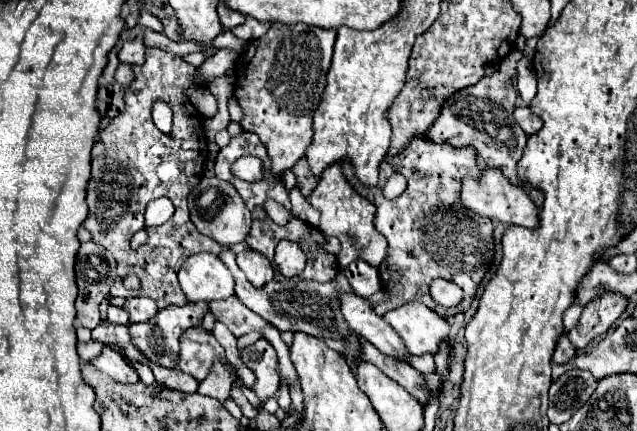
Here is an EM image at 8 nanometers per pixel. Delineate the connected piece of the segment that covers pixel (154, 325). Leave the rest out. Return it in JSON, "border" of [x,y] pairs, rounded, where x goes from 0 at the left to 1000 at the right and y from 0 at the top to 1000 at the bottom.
{"border":[[[295,701],[292,710],[267,710],[257,719],[248,719],[248,729],[235,747],[223,752],[204,752],[201,770],[207,784],[207,798],[239,840],[251,845],[257,854],[276,854],[273,840],[279,840],[279,812],[283,812],[283,780],[298,761],[298,756],[314,756],[320,729],[327,724],[323,701]]]}

